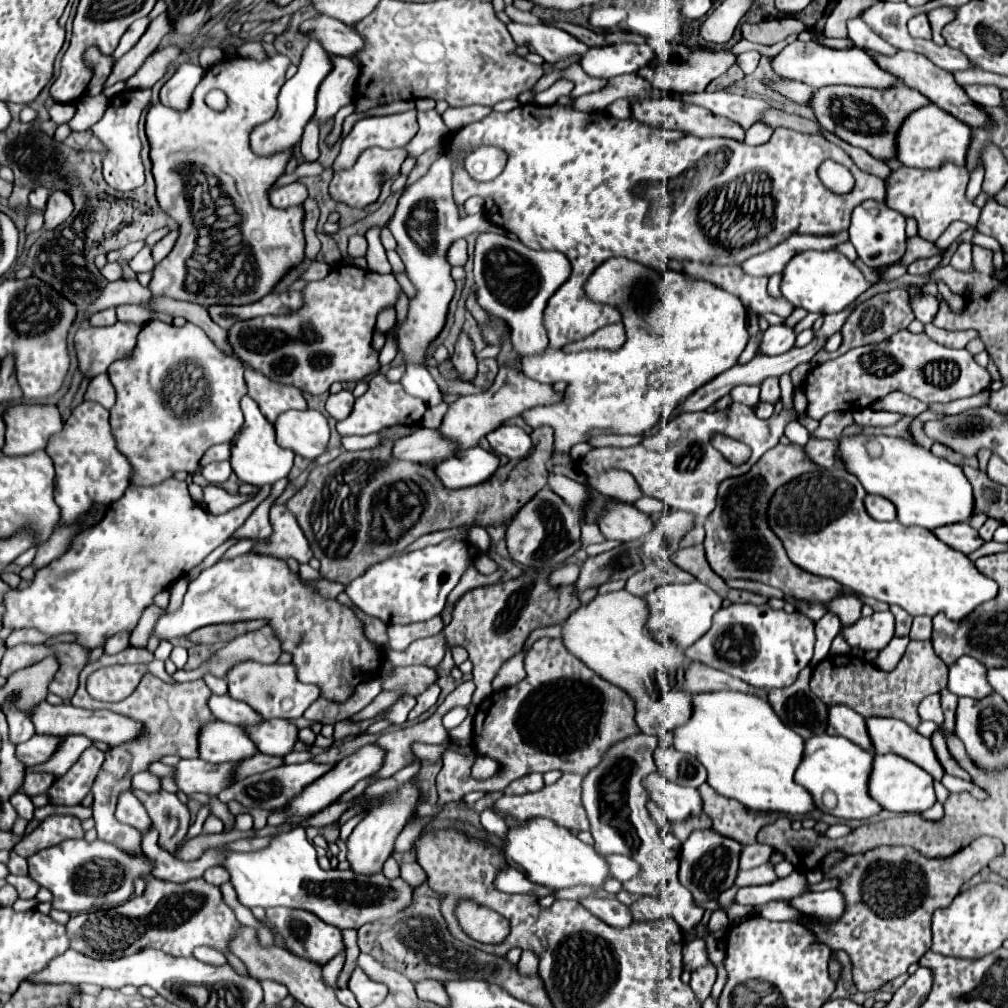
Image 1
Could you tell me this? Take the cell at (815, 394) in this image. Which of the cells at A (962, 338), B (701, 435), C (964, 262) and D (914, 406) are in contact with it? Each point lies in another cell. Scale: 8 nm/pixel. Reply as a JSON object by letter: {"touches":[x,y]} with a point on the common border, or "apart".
{"A":{"touches":[941,343]},"B":"apart","C":"apart","D":{"touches":[901,392]}}

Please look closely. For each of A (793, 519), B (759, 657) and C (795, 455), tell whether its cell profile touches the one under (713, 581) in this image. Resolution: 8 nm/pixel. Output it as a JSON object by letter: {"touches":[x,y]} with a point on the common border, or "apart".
{"A":"apart","B":{"touches":[749,602]},"C":{"touches":[711,568]}}

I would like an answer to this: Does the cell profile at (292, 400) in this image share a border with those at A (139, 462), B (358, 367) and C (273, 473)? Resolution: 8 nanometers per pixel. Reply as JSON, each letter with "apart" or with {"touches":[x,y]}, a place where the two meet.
{"A":{"touches":[245,381]},"B":{"touches":[273,379]},"C":{"touches":[259,408]}}

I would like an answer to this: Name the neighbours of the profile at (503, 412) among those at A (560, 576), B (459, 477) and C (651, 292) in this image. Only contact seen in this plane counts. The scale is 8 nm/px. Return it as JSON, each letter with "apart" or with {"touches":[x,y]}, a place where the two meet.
{"A":"apart","B":{"touches":[466,449]},"C":{"touches":[531,377]}}

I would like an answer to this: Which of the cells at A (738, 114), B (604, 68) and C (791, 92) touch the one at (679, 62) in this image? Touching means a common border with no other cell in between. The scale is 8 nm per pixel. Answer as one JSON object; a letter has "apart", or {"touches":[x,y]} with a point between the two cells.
{"A":{"touches":[685,92]},"B":{"touches":[645,66]},"C":"apart"}

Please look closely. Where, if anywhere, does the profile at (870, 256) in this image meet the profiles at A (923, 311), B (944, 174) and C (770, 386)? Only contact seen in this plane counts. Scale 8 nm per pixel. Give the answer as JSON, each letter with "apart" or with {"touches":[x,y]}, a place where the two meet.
{"A":"apart","B":{"touches":[895,210]},"C":"apart"}

